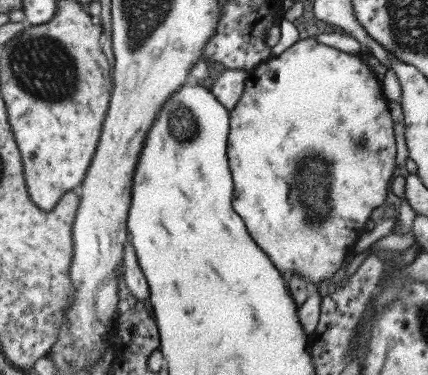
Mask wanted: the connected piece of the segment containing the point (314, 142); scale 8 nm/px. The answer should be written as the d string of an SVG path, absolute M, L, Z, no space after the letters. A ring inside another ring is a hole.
M309 37L308 39L296 39L296 42L292 47L289 47L278 57L270 57L268 60L264 60L262 63L259 63L254 69L246 71L246 83L245 88L243 89L240 101L236 105L236 108L229 113L229 137L227 140L228 150L227 156L229 159L230 174L232 175L232 180L234 183L234 199L232 202L233 210L243 219L246 229L251 237L254 239L254 242L268 255L270 261L273 261L273 264L281 271L282 275L290 275L290 273L297 273L306 278L306 281L310 283L310 286L314 284L319 284L324 279L330 279L336 271L345 267L345 262L343 259L346 259L346 256L353 251L357 240L359 239L362 232L365 230L365 225L370 220L370 215L374 209L383 205L386 196L388 195L388 185L392 181L392 175L394 170L397 168L396 165L396 142L394 134L394 123L392 121L391 112L389 109L388 98L384 94L383 86L380 85L378 78L370 71L370 68L365 64L365 61L362 61L362 58L359 54L350 54L344 53L339 49L334 49L333 47L328 47L323 43L318 43L318 40L315 37Z

